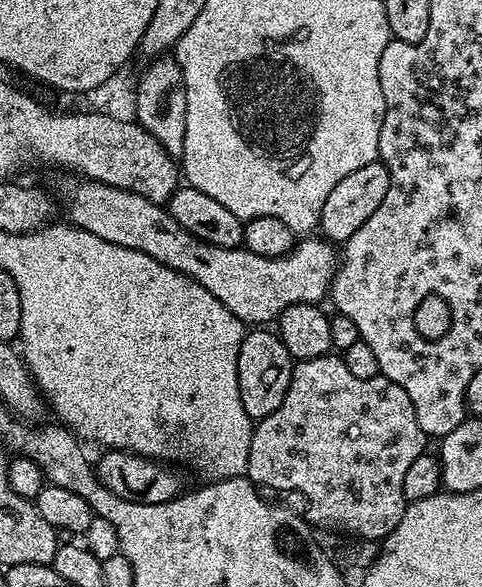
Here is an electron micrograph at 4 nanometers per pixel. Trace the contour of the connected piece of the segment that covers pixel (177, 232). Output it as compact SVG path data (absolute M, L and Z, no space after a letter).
M77 179L77 184L68 188L68 216L72 227L81 228L90 234L98 234L98 238L106 238L114 246L126 246L130 250L142 250L142 254L150 254L162 266L170 266L175 272L181 272L194 282L206 286L230 314L234 314L246 326L268 326L279 321L283 312L295 304L320 304L329 295L332 287L332 276L336 273L338 252L329 241L323 238L304 238L299 241L285 256L263 256L254 254L246 247L223 248L210 246L210 242L202 242L202 238L194 238L190 230L178 226L174 218L159 204L152 204L142 194L134 194L130 190L122 190L114 186L106 186L97 180Z

